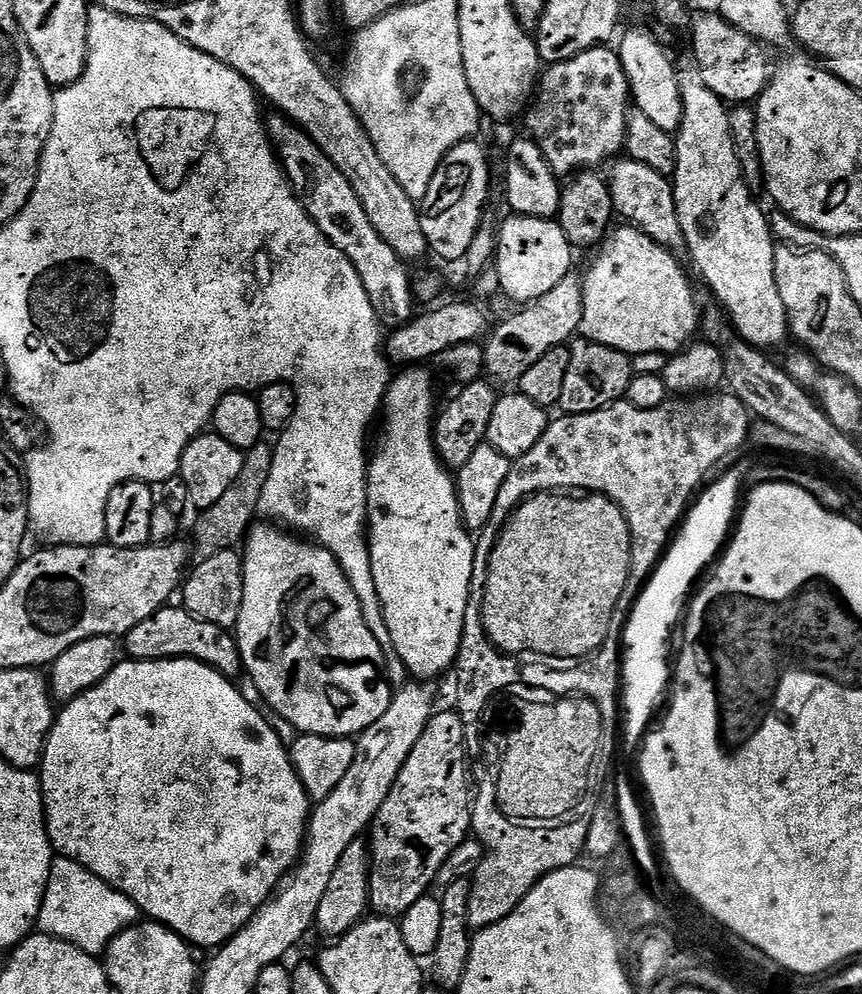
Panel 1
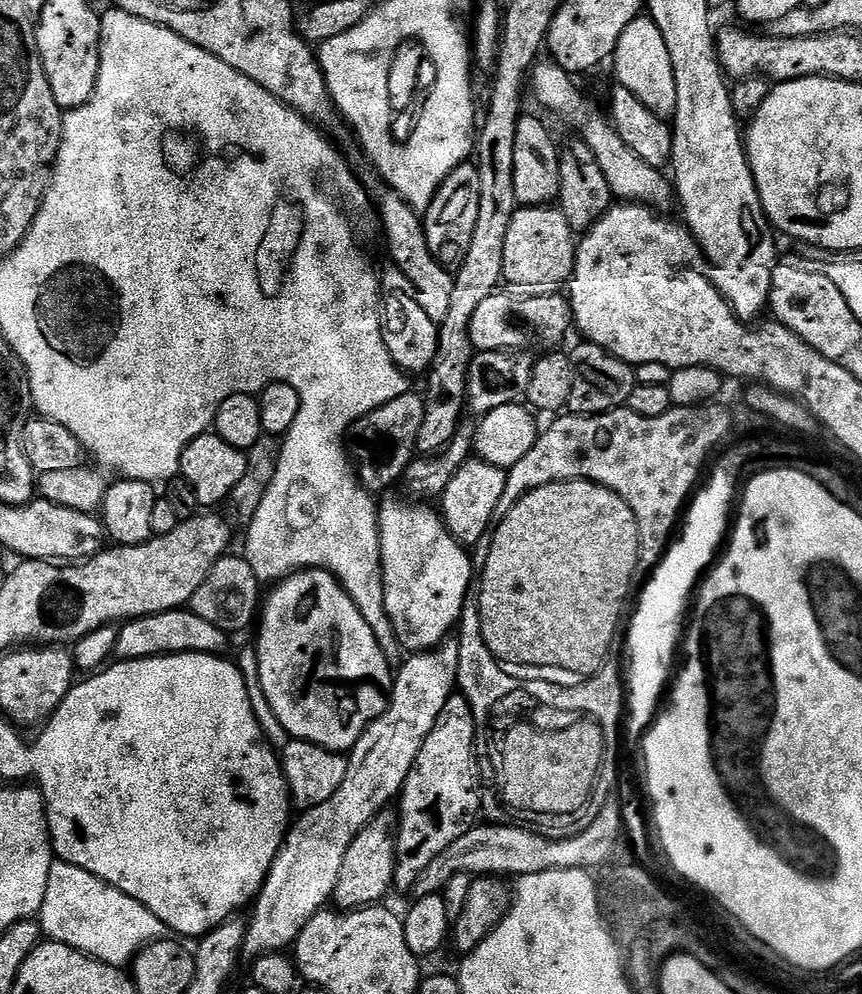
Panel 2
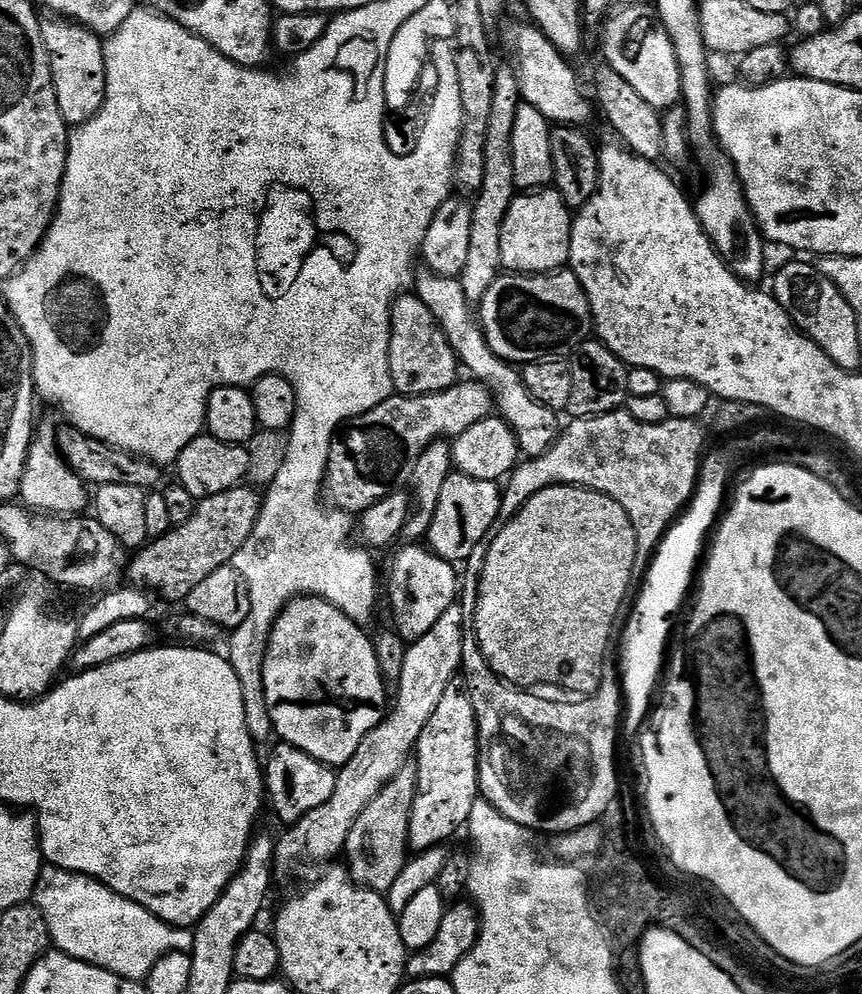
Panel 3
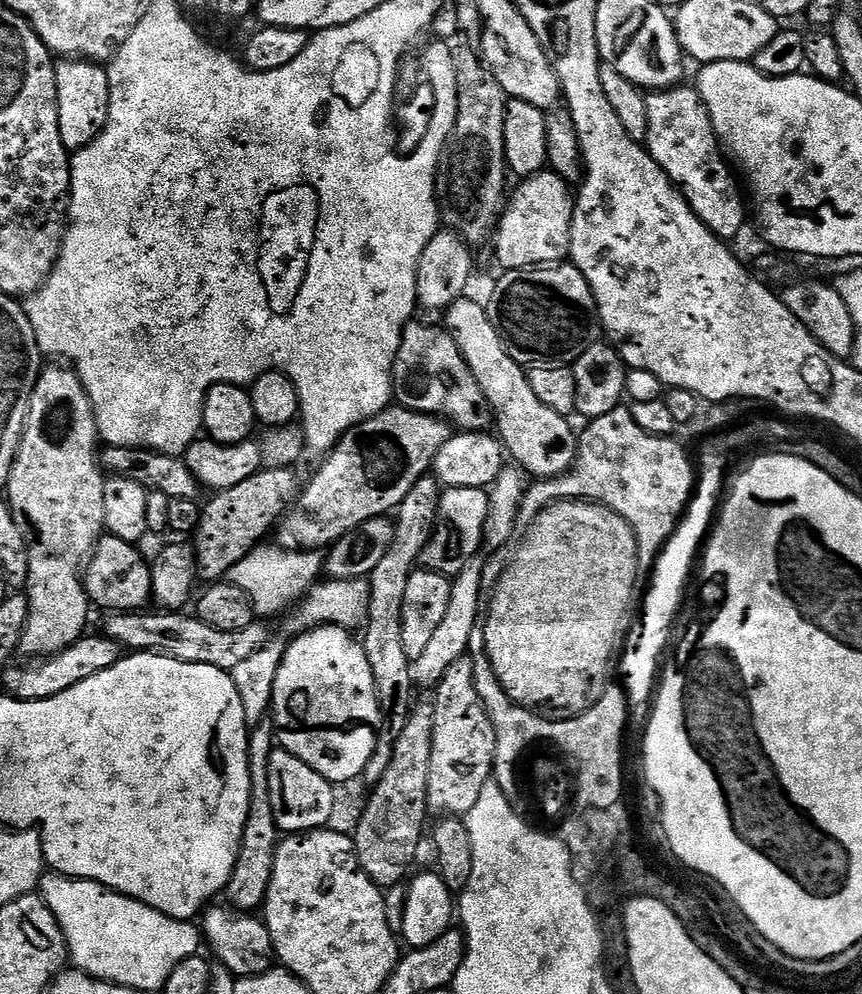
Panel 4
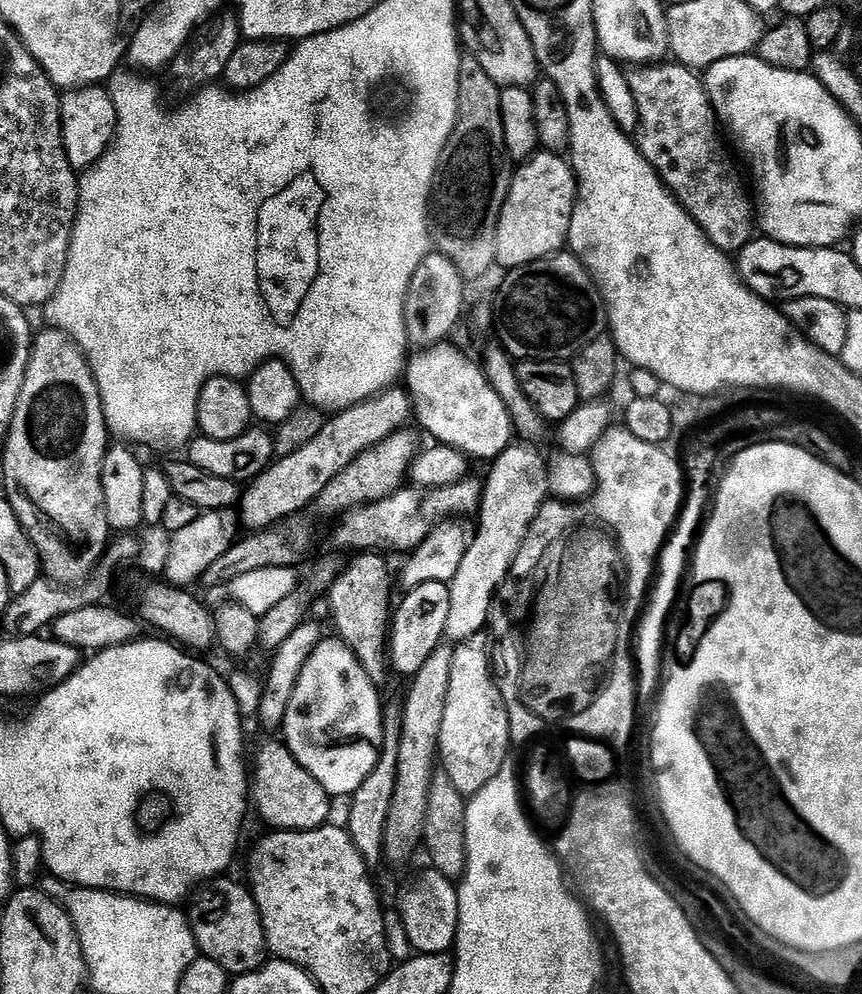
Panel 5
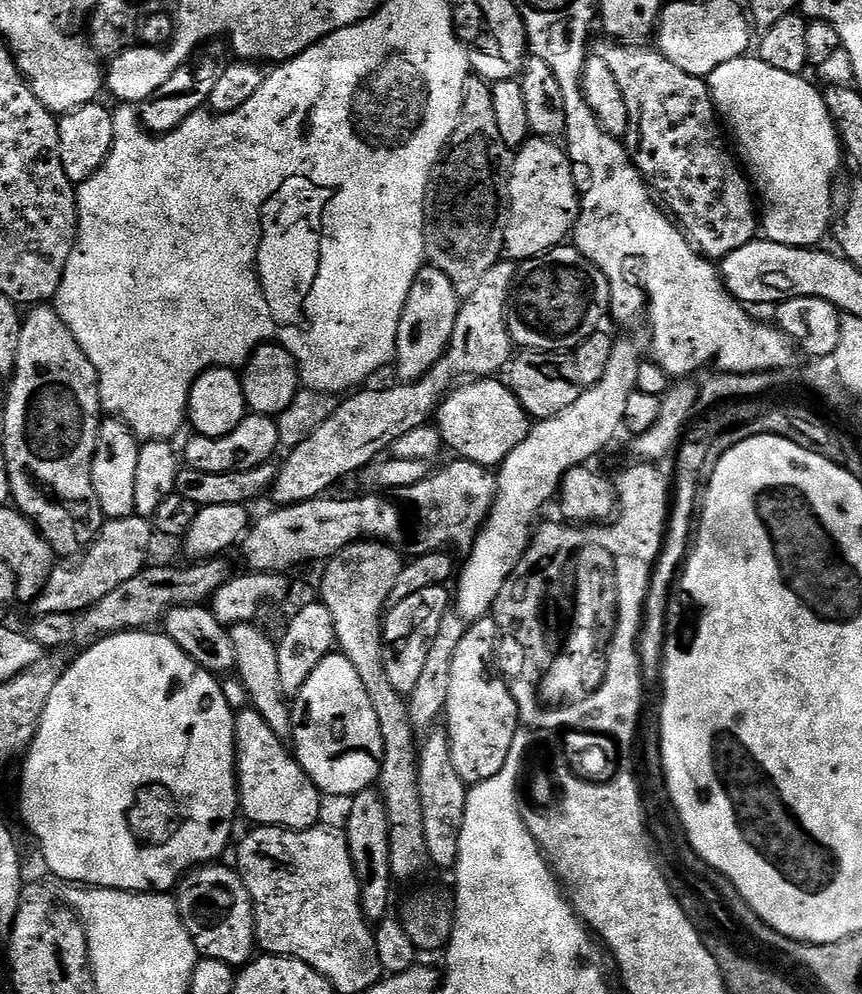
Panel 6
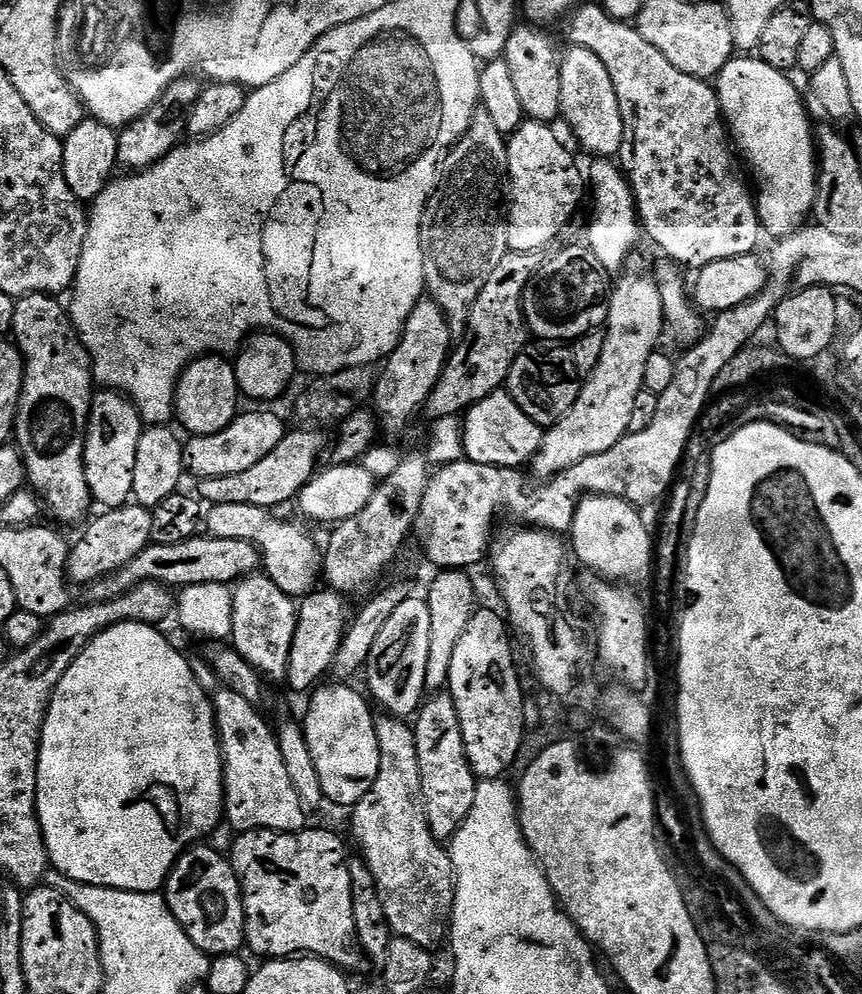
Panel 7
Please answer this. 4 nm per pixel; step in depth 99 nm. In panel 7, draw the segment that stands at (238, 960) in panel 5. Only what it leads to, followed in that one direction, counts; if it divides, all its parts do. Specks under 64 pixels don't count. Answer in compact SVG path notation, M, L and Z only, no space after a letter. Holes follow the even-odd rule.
M193 846L187 852L183 852L178 862L172 868L168 880L164 883L162 895L165 902L170 906L170 914L178 918L178 926L186 930L186 938L198 946L208 957L234 956L245 947L244 938L244 895L240 889L240 883L236 872L232 868L232 861L227 855L215 852L208 846Z

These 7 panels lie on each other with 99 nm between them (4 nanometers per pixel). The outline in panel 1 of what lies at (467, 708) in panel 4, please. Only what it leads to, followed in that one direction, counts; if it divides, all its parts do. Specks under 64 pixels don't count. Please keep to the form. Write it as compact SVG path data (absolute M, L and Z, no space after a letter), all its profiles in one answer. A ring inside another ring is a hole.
M437 711L426 726L422 738L410 752L396 784L390 790L370 829L372 849L372 874L370 876L370 904L381 917L400 918L406 910L424 896L436 884L436 875L450 854L469 839L472 828L472 784L468 781L469 729L465 717L459 711Z

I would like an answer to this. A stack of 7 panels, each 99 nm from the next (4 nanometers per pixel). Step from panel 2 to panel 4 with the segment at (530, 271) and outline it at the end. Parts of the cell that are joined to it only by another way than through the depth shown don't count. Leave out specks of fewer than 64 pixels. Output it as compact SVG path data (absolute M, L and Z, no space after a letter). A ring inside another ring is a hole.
M551 170L537 172L535 176L521 179L517 184L520 185L517 186L516 193L513 196L511 193L494 229L496 260L501 264L501 269L537 268L539 264L558 264L567 261L572 247L572 210L574 207L574 196L570 191L570 185Z

